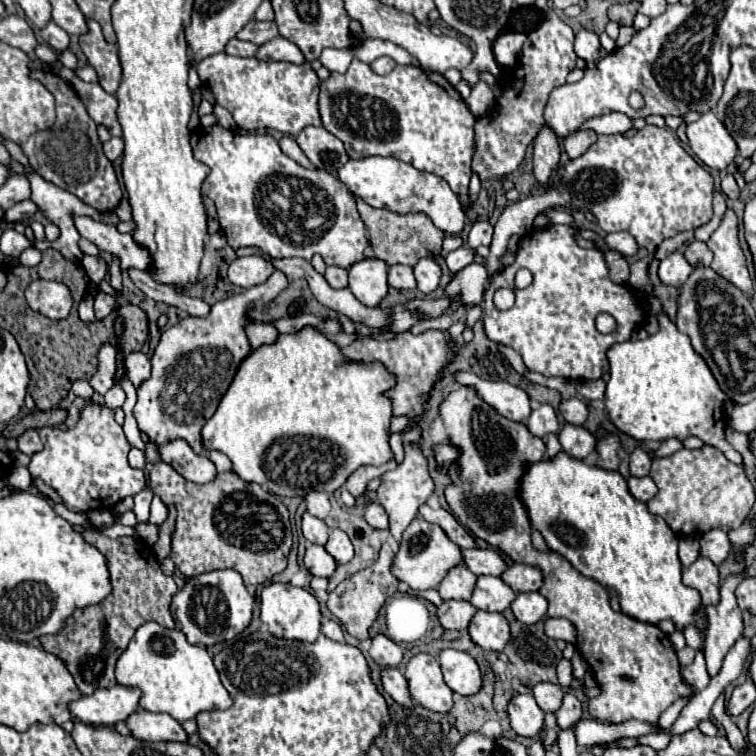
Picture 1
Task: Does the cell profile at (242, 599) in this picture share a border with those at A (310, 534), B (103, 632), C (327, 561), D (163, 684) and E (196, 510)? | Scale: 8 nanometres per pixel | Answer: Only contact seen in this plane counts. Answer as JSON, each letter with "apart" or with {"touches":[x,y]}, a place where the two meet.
{"A":"apart","B":{"touches":[171,610]},"C":"apart","D":{"touches":[187,640]},"E":{"touches":[220,569]}}

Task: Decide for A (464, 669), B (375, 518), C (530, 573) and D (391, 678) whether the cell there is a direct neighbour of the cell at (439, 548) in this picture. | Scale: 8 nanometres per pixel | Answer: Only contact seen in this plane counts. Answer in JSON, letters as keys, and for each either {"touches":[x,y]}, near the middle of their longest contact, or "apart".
{"A":"apart","B":"apart","C":"apart","D":"apart"}

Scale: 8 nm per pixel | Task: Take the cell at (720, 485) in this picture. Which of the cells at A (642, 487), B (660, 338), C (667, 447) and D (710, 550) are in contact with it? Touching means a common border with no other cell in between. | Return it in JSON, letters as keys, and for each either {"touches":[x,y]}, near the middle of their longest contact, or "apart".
{"A":{"touches":[656,488]},"B":{"touches":[723,453]},"C":{"touches":[670,455]},"D":{"touches":[712,529]}}

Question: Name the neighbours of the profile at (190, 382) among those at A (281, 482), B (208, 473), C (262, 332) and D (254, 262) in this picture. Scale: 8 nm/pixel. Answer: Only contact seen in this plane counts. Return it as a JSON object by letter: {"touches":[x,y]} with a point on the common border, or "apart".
{"A":{"touches":[220,401]},"B":{"touches":[183,441]},"C":{"touches":[246,335]},"D":{"touches":[260,283]}}

